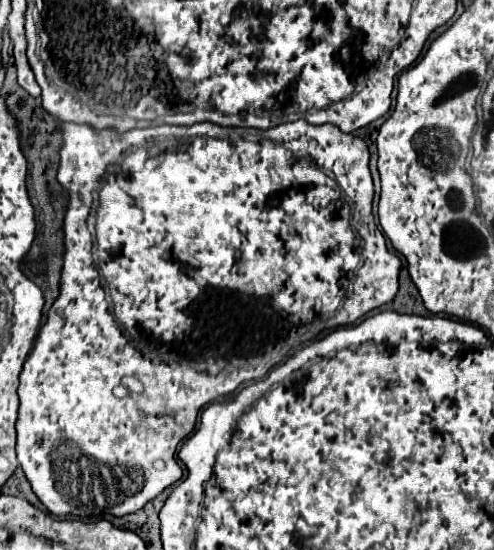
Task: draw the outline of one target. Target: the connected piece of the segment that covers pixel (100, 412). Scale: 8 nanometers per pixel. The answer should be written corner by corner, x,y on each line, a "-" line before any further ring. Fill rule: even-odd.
58,121
58,131
62,133
62,145
60,145
60,161
58,161
58,183
64,185
66,193
70,195
70,203
68,203
68,209
64,213
64,263
62,263
62,273
60,273
60,293
58,297
54,299
52,307
48,309
48,321
44,323
44,327
40,329
36,341
34,341
34,347
24,363
24,369
20,373
20,387
18,387
18,397
20,397
20,409
18,409
18,423
16,423
16,431
18,431
18,463
24,471
24,475
28,477
30,485
32,485
32,491
38,495
38,499
46,505
46,509
56,515
56,517
90,517
90,515
100,515
100,513
110,513
114,517
122,517
122,515
128,515
128,513
136,513
140,511
148,501
152,501
156,495
160,495
164,489
168,489
170,485
174,485
176,481
182,479
182,467
178,465
178,457
176,457
176,449
178,449
178,443
188,435
192,433
194,425
196,425
196,417
198,413
212,401
216,399
222,399
226,395
232,395
236,391
236,387
244,381
256,381
256,379
262,379
274,365
278,365
282,359
286,359
290,355
290,351
296,351
298,347
294,345
300,345
302,339
316,339
324,329
334,329
334,327
340,327
340,325
352,325
354,321
358,321
360,317
364,317
366,313
370,313
372,309
376,307
382,307
386,303
390,303
396,293
398,293
398,271
400,271
400,259
398,255
394,253
388,253
386,249
386,239
384,239
384,233
378,229
378,225
374,223
374,217
372,217
372,197
374,197
374,187
372,187
372,177
370,177
370,169
368,169
368,159
370,159
370,151
368,151
368,145
352,135
352,133
342,133
336,125
310,125
310,123
304,123
304,121
296,121
296,123
284,123
284,125
276,125
276,127
270,127
266,131
260,131
260,129
240,129
240,127
220,127
216,123
194,123
190,127
178,127
178,125
160,125
160,127
148,127
148,129
132,129
132,131
126,131
126,133
118,133
118,131
110,131
110,129
94,129
90,125
76,125
76,123
64,123
64,121
-
180,135
224,135
224,137
180,137
-
106,175
106,187
100,189
100,199
98,199
98,205
96,205
96,225
94,225
94,253
98,255
98,263
94,265
92,261
92,237
90,233
86,231
86,215
88,215
88,209
90,209
90,197
92,193
100,187
100,179
-
122,377
136,377
142,385
144,385
144,393
138,395
138,393
130,393
128,397
116,397
114,395
114,389
120,385

